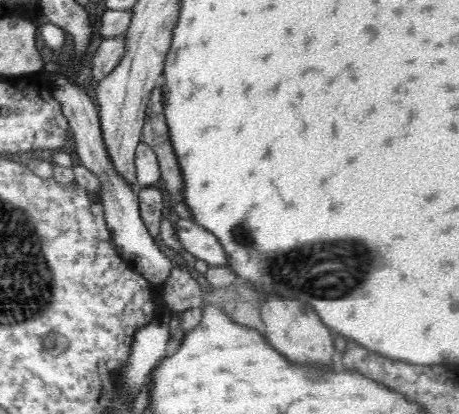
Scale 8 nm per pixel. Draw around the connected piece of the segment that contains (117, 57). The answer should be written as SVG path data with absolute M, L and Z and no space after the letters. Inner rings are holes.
M124 34L101 41L91 59L91 77L100 82L121 61L125 53Z

